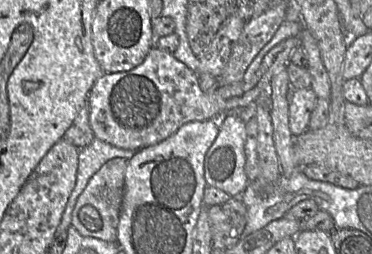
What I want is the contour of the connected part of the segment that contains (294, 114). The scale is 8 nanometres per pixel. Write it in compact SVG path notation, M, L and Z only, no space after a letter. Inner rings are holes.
M293 89L289 102L289 128L297 137L309 127L312 111L316 106L318 97L313 89Z

